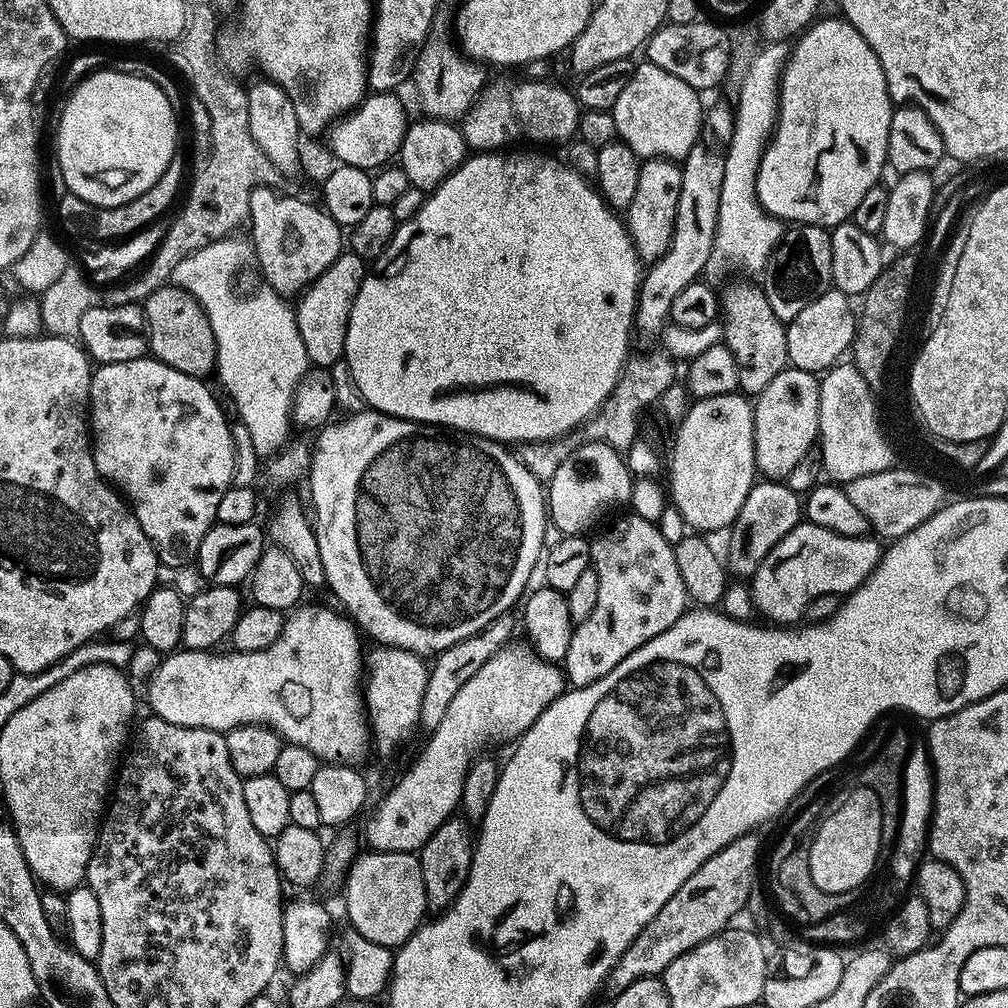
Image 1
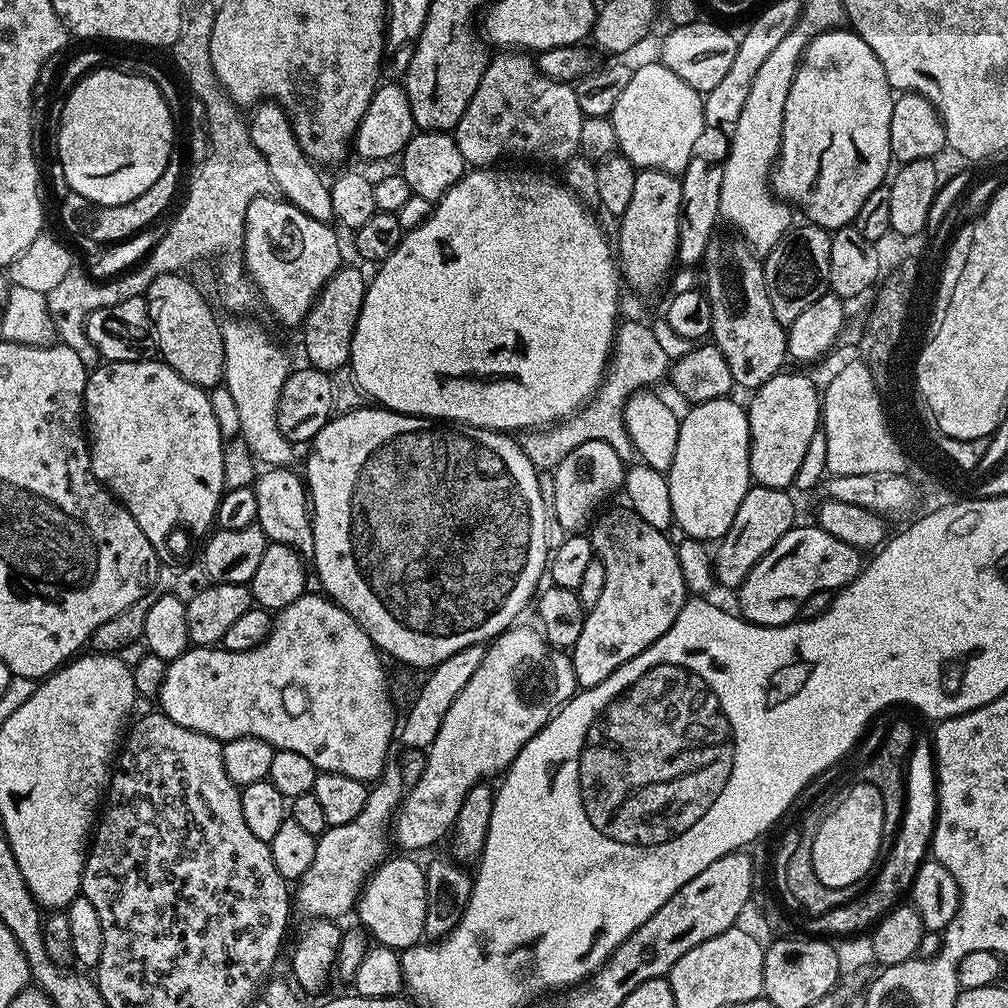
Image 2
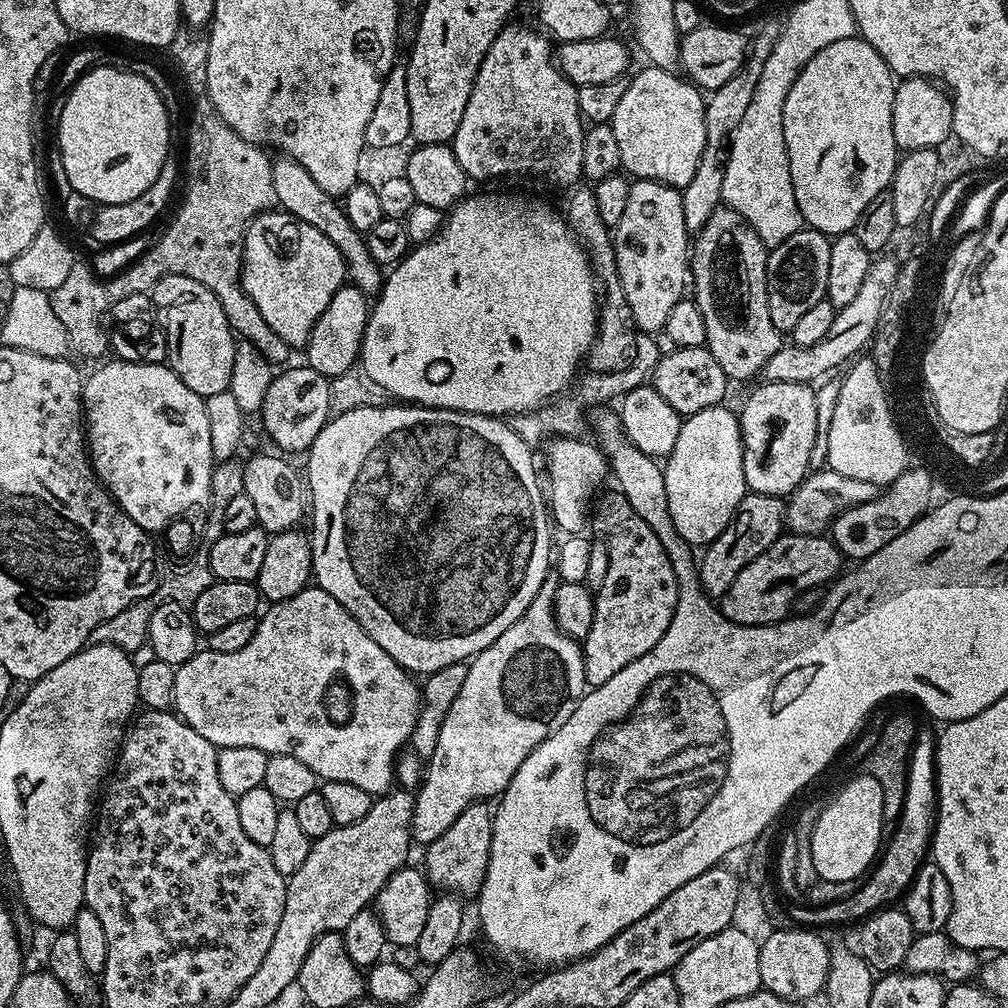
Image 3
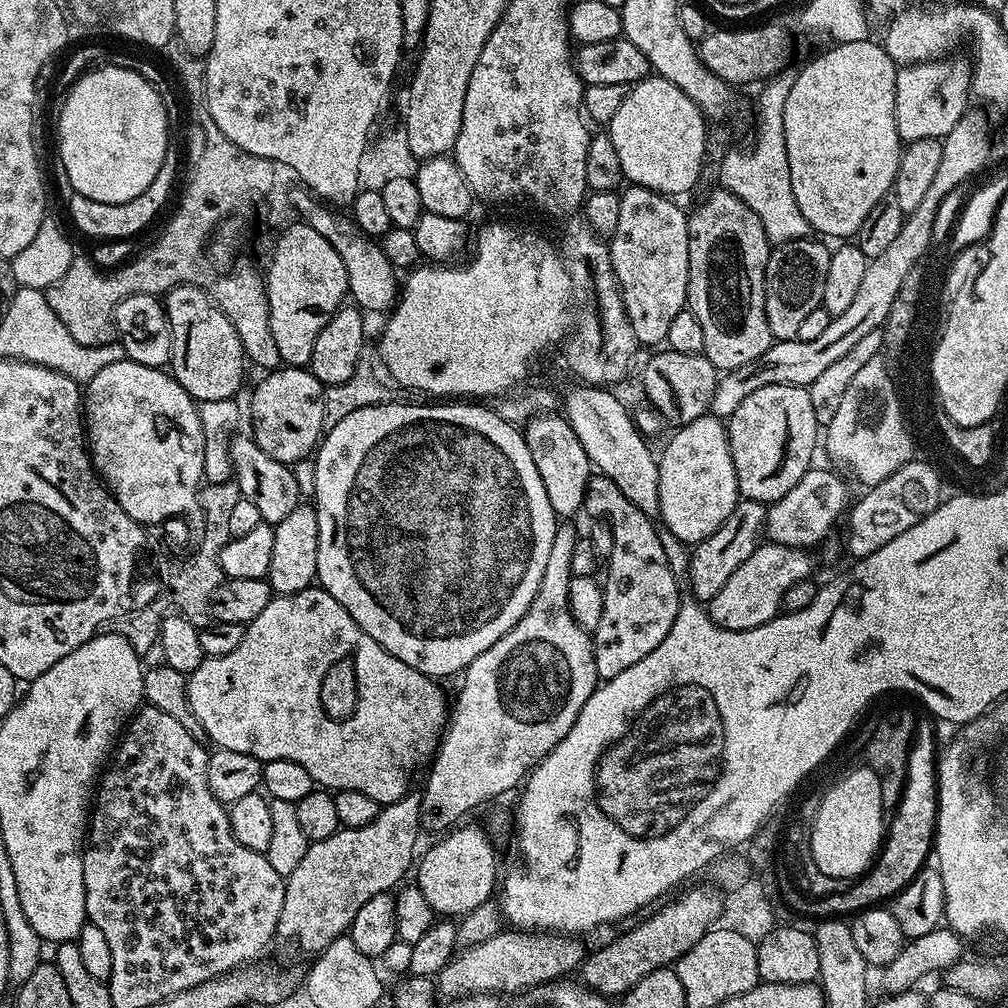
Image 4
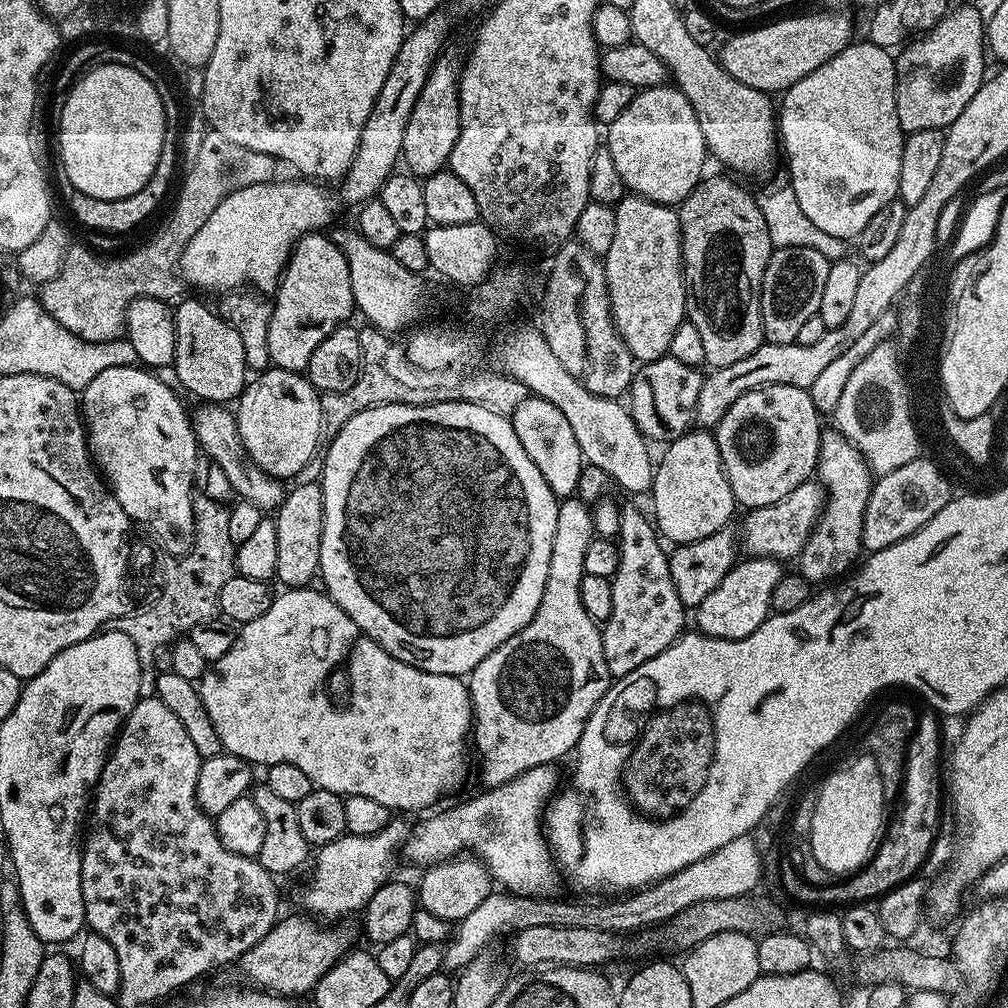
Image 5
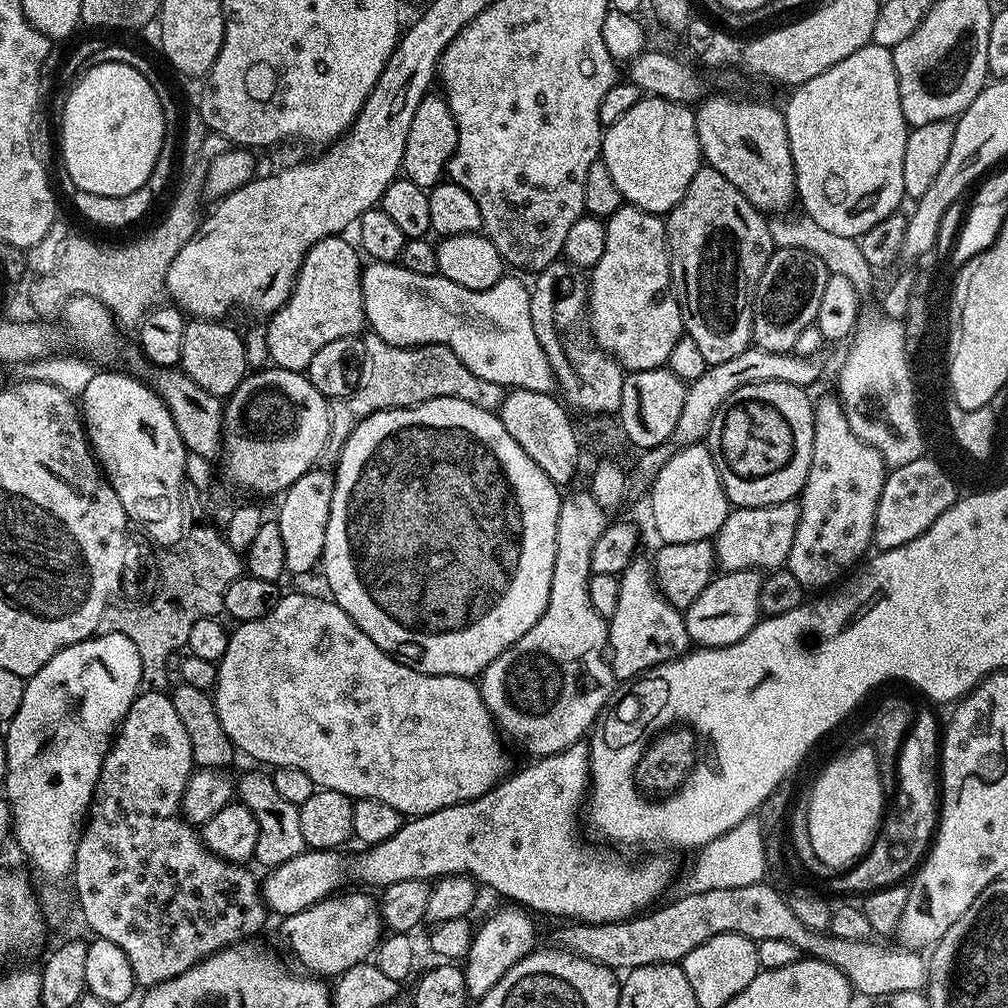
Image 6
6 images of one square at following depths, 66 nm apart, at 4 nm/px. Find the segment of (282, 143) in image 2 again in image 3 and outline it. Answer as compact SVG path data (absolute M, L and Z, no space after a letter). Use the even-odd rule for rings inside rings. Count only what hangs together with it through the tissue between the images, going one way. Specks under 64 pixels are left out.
M277 159L272 166L272 177L277 205L302 222L310 222L314 230L322 230L322 234L326 234L326 238L330 238L330 242L338 246L344 264L348 267L347 279L351 287L360 288L365 294L379 293L382 287L381 265L370 258L367 239L344 217L344 209L337 197L326 194L326 190L322 190L322 186L318 186L318 182L314 182L314 178L306 174L306 166L302 166L297 160Z

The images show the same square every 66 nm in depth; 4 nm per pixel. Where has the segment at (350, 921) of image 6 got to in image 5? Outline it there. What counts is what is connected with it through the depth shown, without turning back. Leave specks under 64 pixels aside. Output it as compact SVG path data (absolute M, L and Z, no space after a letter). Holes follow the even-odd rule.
M311 915L288 916L277 919L276 925L246 954L242 954L234 965L234 971L241 976L245 985L251 986L261 992L270 992L274 996L300 998L303 992L311 993L318 981L329 972L337 962L351 949L352 936L340 926L325 926L317 922Z

